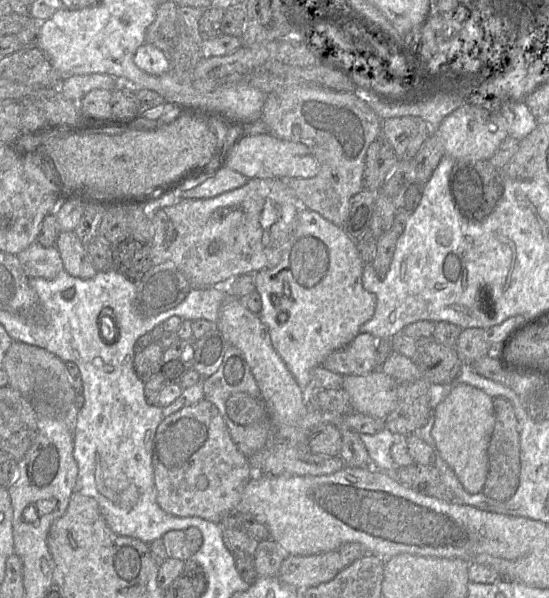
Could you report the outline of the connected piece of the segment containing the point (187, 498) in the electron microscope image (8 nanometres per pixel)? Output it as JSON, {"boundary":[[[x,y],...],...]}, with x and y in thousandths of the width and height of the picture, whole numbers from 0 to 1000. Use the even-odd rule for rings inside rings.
{"boundary":[[[373,667],[299,697],[282,722],[275,773],[284,836],[297,855],[322,865],[364,865],[392,875],[399,875],[415,855],[432,849],[446,811],[463,794],[452,766],[423,736],[399,686]]]}

